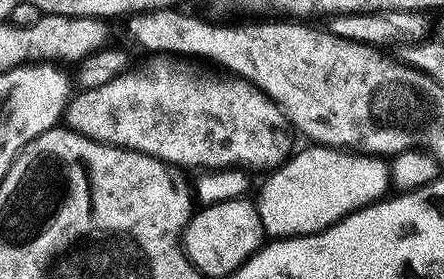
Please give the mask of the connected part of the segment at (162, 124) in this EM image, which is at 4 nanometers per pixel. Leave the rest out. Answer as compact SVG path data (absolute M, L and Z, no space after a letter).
M124 72L96 89L83 89L80 96L73 97L66 108L67 125L95 142L121 146L123 150L136 150L173 167L204 166L205 171L218 171L253 166L256 170L268 172L281 165L284 149L288 146L289 127L280 107L259 89L253 88L249 94L222 92L211 100L189 96L190 104L186 108L168 80L130 73Z

